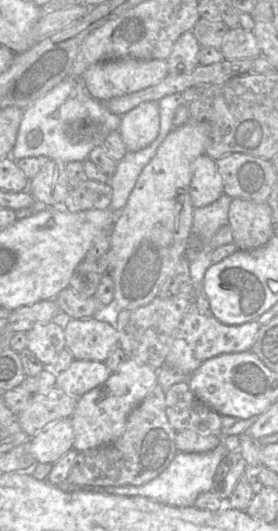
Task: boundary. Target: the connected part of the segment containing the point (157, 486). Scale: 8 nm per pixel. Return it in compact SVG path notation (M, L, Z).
M223 442L213 450L203 453L177 452L167 468L157 477L141 486L103 486L99 492L93 487L95 493L108 493L120 496L142 496L152 501L174 507L194 506L199 494L209 492L213 487L213 479L220 462L228 455Z

